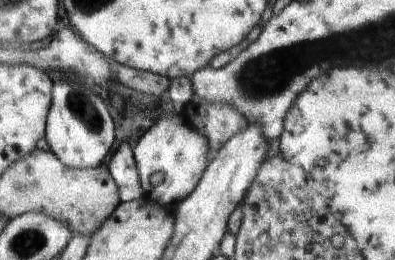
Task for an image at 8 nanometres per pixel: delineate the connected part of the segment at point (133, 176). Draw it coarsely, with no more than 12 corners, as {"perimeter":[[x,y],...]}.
{"perimeter":[[123,143],[108,166],[124,202],[143,196],[133,145]]}

